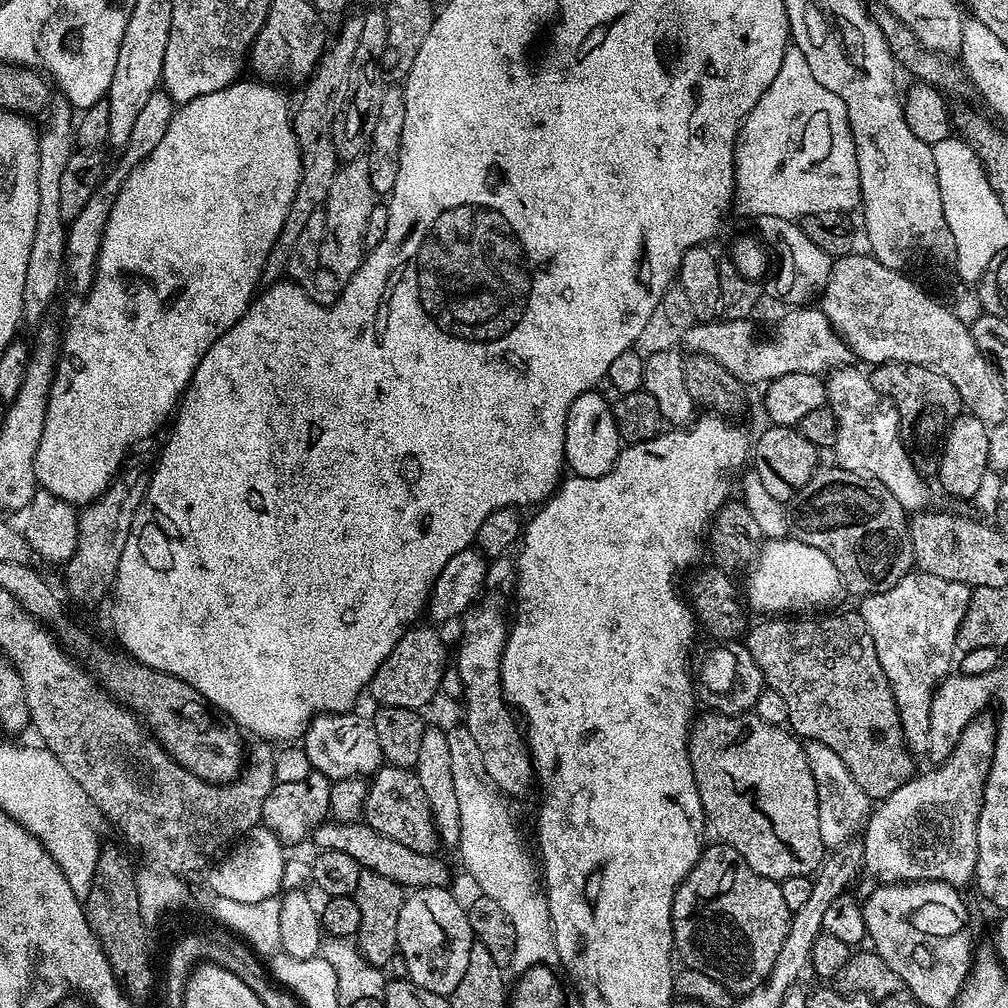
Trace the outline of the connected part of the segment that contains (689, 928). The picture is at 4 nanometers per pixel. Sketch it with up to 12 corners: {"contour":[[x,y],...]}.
{"contour":[[729,844],[672,903],[683,963],[733,997],[766,982],[793,912]]}

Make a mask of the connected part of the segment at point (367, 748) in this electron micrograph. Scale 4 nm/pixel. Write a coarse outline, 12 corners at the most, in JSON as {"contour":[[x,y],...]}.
{"contour":[[321,714],[302,747],[331,781],[371,777],[384,760],[371,719]]}

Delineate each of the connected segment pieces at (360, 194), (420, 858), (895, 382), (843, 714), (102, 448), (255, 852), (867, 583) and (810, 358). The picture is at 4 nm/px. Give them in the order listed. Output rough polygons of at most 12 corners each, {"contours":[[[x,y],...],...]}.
{"contours":[[[369,161],[341,163],[326,194],[320,263],[352,276],[378,194]],[[325,822],[317,849],[350,854],[405,890],[443,888],[439,855],[418,854],[370,825]],[[877,364],[874,390],[913,445],[937,443],[962,414],[950,378]],[[859,611],[760,618],[747,650],[879,802],[917,771]],[[287,98],[173,111],[114,197],[37,485],[91,504],[244,317]],[[251,828],[211,865],[211,895],[258,903],[286,880],[285,845]],[[821,467],[788,512],[863,598],[913,571],[910,516],[871,476]],[[819,307],[786,312],[769,340],[751,319],[693,324],[682,344],[745,386],[845,367]]]}

